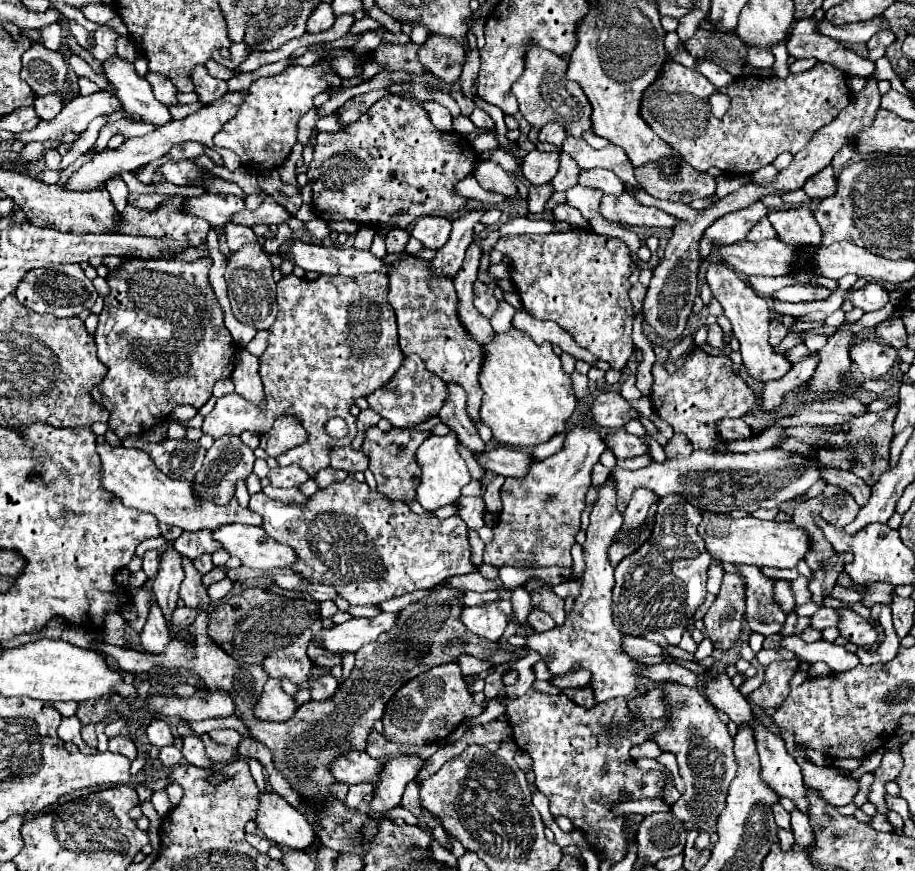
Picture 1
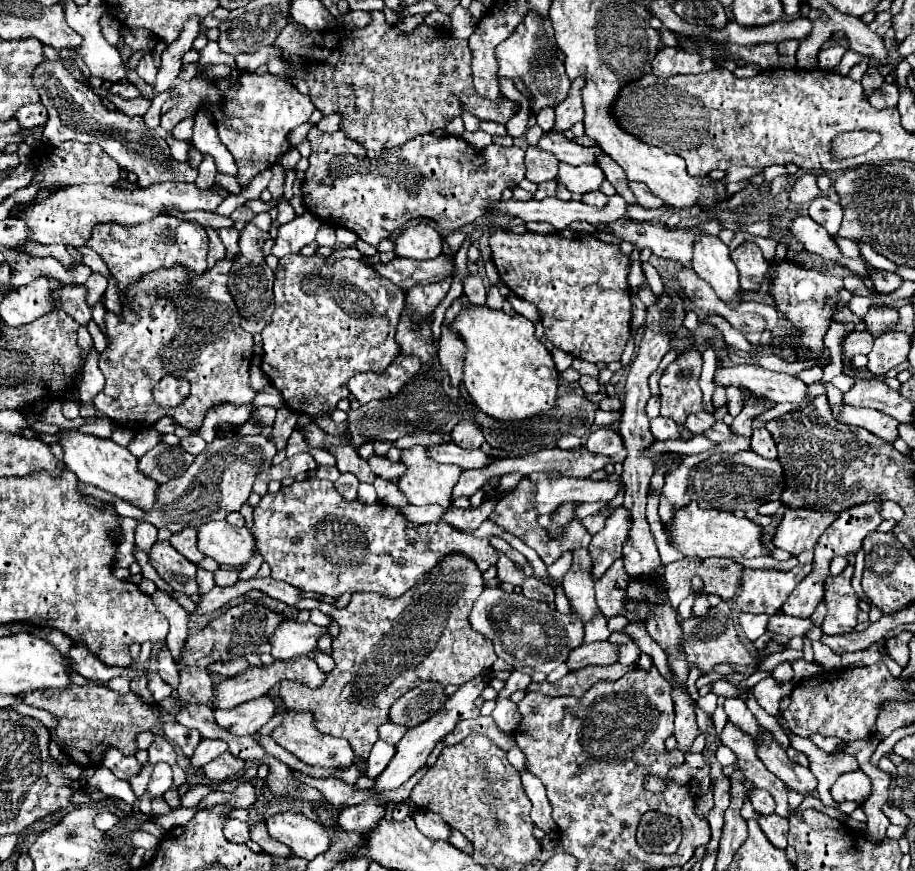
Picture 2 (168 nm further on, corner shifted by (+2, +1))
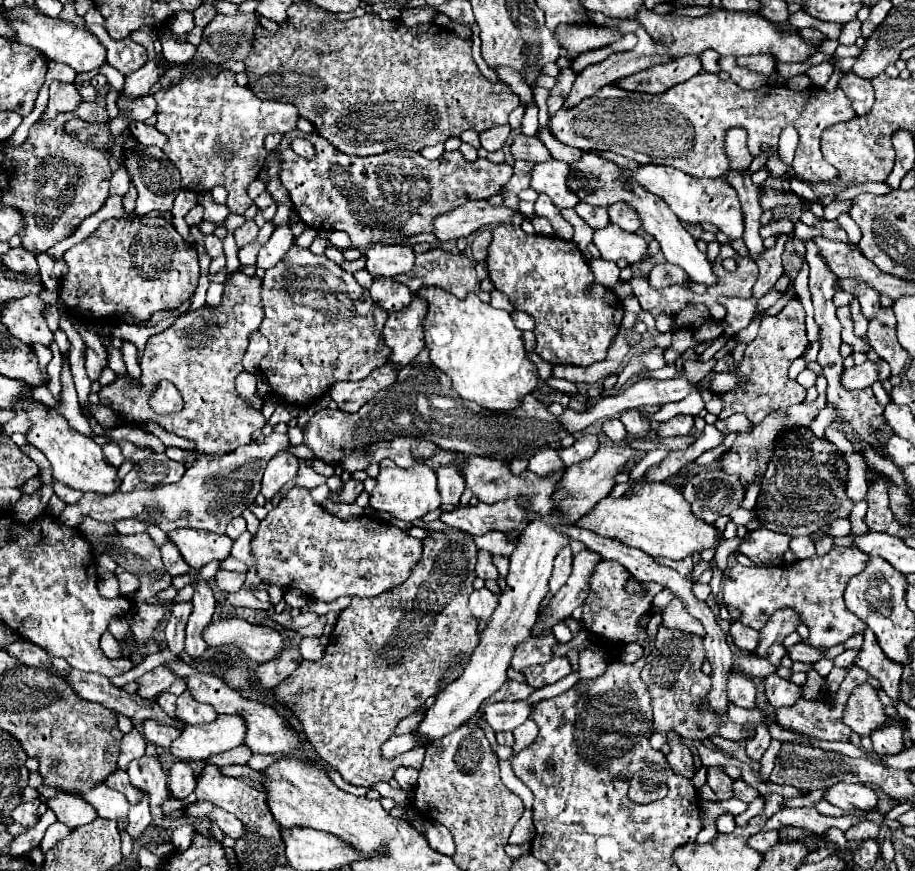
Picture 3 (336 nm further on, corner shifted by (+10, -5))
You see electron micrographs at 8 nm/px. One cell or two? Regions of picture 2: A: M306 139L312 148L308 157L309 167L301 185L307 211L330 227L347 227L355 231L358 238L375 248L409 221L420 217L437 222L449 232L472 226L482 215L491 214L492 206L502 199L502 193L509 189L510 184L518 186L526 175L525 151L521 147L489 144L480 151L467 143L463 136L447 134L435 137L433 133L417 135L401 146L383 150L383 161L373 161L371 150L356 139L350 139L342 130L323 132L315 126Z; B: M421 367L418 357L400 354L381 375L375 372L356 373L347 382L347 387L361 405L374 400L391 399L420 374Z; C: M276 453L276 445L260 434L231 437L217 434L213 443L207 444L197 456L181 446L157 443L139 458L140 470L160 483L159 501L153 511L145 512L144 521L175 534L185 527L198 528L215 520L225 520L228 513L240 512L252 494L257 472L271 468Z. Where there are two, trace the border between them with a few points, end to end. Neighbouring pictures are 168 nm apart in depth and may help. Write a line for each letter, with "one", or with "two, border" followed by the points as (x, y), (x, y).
A: one
B: one
C: two, border (195, 456), (183, 473), (160, 484)

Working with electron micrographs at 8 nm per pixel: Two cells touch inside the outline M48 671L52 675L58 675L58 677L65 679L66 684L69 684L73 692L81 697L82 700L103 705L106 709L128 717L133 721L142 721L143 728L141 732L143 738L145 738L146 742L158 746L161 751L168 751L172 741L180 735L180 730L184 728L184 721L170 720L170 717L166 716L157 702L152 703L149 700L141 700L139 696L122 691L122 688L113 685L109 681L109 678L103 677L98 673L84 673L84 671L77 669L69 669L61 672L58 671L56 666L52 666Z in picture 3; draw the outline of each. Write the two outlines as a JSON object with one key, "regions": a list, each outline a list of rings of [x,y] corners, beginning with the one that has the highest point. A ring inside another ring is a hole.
{"regions":[[[[52,666],[48,671],[52,675],[58,675],[58,677],[65,679],[66,684],[69,684],[70,688],[73,689],[73,692],[81,697],[82,700],[103,705],[106,709],[114,711],[116,714],[128,717],[133,721],[145,722],[145,720],[154,719],[155,721],[162,722],[165,725],[172,725],[179,730],[183,730],[184,728],[184,721],[170,720],[170,717],[166,716],[157,702],[152,703],[149,700],[141,700],[141,697],[139,696],[122,691],[122,688],[113,685],[109,681],[109,678],[103,677],[98,673],[84,673],[84,671],[79,671],[77,669],[69,669],[65,670],[65,672],[61,672],[58,671],[56,666]]],[[[154,719],[145,720],[142,727],[141,732],[146,742],[158,746],[161,751],[168,751],[172,741],[180,735],[179,729]]]]}

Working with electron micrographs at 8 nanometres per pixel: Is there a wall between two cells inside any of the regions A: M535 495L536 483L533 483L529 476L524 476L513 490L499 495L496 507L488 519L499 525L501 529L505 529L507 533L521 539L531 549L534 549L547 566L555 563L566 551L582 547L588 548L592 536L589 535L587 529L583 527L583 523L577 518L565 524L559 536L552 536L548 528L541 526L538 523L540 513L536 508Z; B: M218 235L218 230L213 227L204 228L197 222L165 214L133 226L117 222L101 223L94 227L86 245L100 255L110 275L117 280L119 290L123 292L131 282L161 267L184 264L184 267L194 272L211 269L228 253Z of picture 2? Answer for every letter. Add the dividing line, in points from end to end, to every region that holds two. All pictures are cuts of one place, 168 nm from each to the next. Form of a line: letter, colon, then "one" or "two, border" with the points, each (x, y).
A: one
B: two, border (205, 228), (204, 231), (208, 239), (206, 251), (207, 268)

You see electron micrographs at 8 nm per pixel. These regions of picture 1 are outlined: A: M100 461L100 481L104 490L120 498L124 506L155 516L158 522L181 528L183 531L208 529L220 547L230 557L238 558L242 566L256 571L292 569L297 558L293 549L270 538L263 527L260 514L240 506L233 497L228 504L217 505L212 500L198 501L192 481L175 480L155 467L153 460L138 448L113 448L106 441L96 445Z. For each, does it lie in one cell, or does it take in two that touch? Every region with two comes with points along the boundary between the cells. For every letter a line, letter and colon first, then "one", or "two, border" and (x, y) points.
A: two, border (260, 527), (258, 525), (233, 522), (226, 523), (212, 531)

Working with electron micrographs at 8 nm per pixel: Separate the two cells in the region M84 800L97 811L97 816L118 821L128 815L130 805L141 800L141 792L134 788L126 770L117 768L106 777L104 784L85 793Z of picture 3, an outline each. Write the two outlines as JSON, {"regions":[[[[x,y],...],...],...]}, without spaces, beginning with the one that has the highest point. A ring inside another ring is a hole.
{"regions":[[[[117,768],[111,775],[108,775],[104,781],[105,786],[113,789],[115,792],[122,794],[130,805],[135,805],[141,800],[139,792],[129,780],[129,774],[126,770]]],[[[105,784],[96,785],[85,793],[84,800],[97,811],[97,816],[118,821],[128,815],[130,804],[122,794],[115,792]]]]}

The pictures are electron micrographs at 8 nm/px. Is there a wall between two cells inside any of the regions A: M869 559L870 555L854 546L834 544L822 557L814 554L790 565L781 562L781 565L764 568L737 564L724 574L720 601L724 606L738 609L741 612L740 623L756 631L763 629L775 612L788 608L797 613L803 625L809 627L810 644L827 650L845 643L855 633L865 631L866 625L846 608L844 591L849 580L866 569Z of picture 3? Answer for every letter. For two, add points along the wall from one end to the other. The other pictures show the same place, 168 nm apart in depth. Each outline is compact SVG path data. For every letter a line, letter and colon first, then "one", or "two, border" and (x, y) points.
A: one

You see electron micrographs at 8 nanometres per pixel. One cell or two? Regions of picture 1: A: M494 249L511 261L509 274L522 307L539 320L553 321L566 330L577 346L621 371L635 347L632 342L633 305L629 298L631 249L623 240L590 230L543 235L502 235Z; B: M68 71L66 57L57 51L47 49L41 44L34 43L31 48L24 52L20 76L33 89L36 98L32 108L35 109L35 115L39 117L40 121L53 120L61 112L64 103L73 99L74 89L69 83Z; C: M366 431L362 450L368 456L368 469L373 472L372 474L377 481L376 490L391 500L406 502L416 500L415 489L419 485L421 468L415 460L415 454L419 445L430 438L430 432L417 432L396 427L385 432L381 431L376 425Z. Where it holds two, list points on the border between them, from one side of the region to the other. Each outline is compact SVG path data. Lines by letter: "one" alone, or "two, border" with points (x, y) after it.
A: one
B: two, border (36, 97), (55, 92), (62, 99), (63, 103)
C: one

